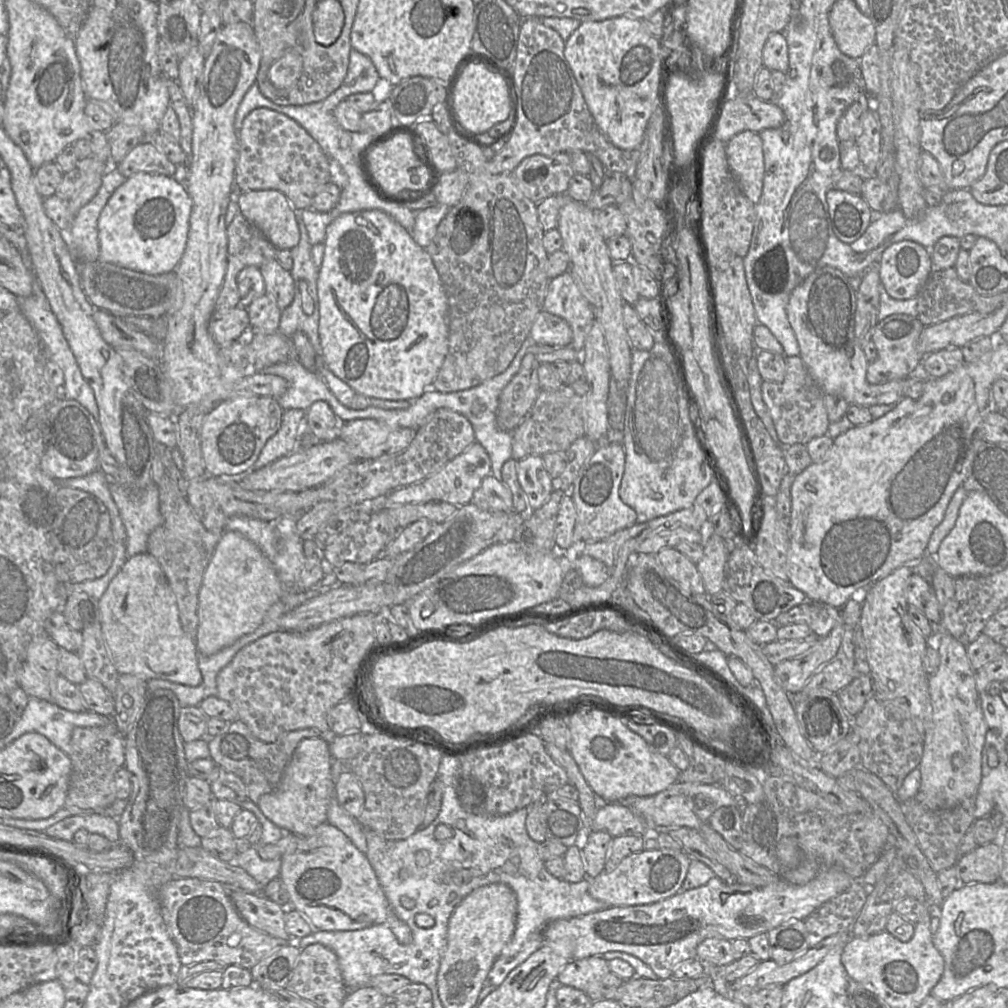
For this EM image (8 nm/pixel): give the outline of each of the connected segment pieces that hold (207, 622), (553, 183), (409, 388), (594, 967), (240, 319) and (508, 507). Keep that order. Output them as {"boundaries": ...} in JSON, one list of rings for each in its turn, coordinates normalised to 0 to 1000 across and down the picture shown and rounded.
{"boundaries":[[[[222,527],[203,565],[197,586],[196,622],[192,631],[197,651],[211,650],[238,632],[250,628],[261,617],[266,605],[285,586],[268,556],[257,543],[235,527]]],[[[556,151],[548,155],[527,154],[508,173],[520,193],[534,202],[549,193],[563,191],[570,172],[564,152]]],[[[361,208],[341,211],[332,216],[323,227],[321,253],[314,279],[316,298],[316,334],[323,364],[336,376],[345,381],[354,391],[365,395],[388,398],[411,398],[429,381],[441,357],[445,346],[445,313],[443,294],[430,262],[422,246],[416,244],[409,231],[400,226],[388,214],[377,208]]],[[[592,947],[565,953],[552,971],[557,977],[581,985],[587,975],[595,974],[604,963],[603,953]]],[[[244,305],[230,306],[218,316],[209,316],[207,329],[213,340],[225,344],[242,330],[250,326]]],[[[485,470],[471,486],[467,500],[479,507],[509,508],[509,493],[505,484],[495,475]]]]}

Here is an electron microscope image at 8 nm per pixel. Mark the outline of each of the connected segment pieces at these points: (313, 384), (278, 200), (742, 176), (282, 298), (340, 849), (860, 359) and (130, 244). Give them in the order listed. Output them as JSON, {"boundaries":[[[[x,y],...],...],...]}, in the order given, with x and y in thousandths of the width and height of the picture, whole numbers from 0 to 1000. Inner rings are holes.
{"boundaries":[[[[296,357],[272,361],[261,369],[277,373],[286,379],[285,388],[275,395],[282,408],[287,406],[305,408],[314,398],[325,400],[336,417],[340,417],[340,414],[355,413],[353,408],[364,408],[364,405],[350,407],[339,402],[316,371],[304,366]]],[[[278,189],[239,191],[235,201],[242,216],[255,225],[275,247],[289,248],[297,241],[296,210]]],[[[740,129],[730,133],[720,142],[719,151],[733,187],[750,203],[756,192],[759,171],[753,132]]],[[[273,258],[257,265],[263,281],[263,293],[268,294],[279,308],[285,306],[293,294],[293,280],[288,269]]],[[[322,815],[310,827],[299,830],[298,839],[289,847],[280,850],[277,871],[288,889],[288,900],[301,907],[313,923],[342,924],[357,923],[384,916],[398,937],[408,935],[406,920],[389,905],[387,896],[362,846],[359,846],[335,821]]],[[[818,264],[802,273],[784,292],[780,310],[788,328],[793,353],[817,391],[837,395],[843,402],[887,402],[895,394],[897,376],[877,381],[860,379],[861,358],[848,332],[849,287],[833,268]]],[[[135,172],[125,177],[110,193],[98,214],[98,257],[148,273],[174,271],[185,245],[189,208],[190,198],[184,184],[176,181],[173,176]]]]}

